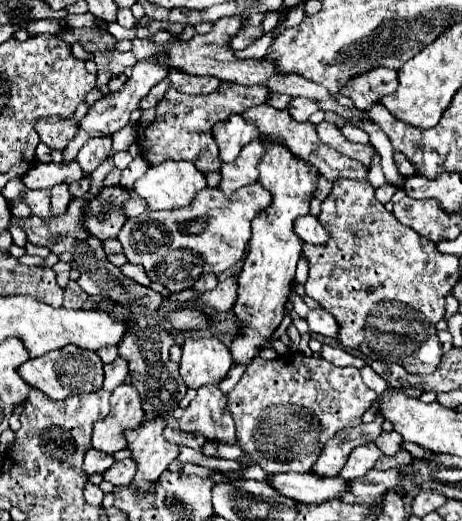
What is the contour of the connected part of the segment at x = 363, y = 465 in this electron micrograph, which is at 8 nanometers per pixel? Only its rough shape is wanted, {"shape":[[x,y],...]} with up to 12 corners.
{"shape":[[365,444],[349,454],[339,472],[343,480],[365,476],[383,452]]}

